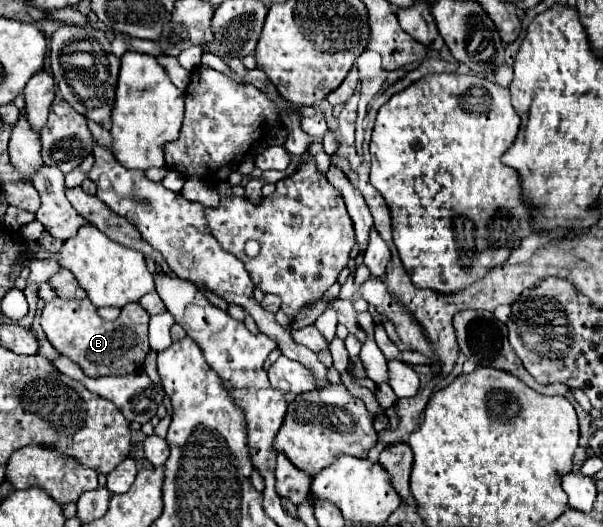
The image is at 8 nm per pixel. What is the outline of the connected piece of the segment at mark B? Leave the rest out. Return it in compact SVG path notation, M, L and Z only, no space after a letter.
M55 297L43 307L41 315L41 327L49 343L59 353L75 361L87 377L95 379L109 375L127 375L143 367L143 361L149 353L147 325L149 325L149 315L147 311L143 311L139 303L125 305L117 321L103 321L89 299L77 301L77 299Z

